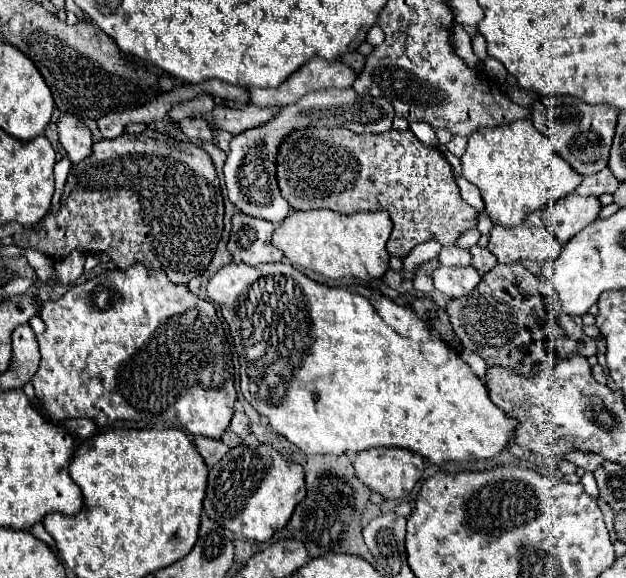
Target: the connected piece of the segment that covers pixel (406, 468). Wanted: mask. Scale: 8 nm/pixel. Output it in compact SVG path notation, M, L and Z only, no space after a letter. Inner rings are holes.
M375 448L375 450L367 450L367 452L359 452L355 462L355 474L357 478L371 488L373 492L379 492L385 500L399 500L405 498L413 486L417 484L417 480L423 476L423 468L425 468L425 460L423 456L411 452L411 450L399 450L399 448Z

